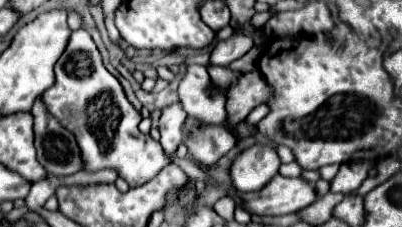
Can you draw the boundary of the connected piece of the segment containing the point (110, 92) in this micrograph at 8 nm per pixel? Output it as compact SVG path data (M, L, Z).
M85 29L73 31L73 35L67 43L67 49L55 63L55 83L53 83L53 87L49 87L43 93L43 101L45 101L47 109L57 117L57 121L61 121L61 125L65 125L77 137L77 143L81 145L81 153L85 157L87 171L113 167L119 171L119 175L123 179L131 181L131 185L137 187L137 185L143 185L145 181L153 179L165 167L165 163L169 163L169 159L161 151L161 145L157 141L153 141L149 135L143 135L139 131L137 125L141 121L141 113L133 109L133 105L127 101L127 97L121 89L121 83L105 69L101 53Z

